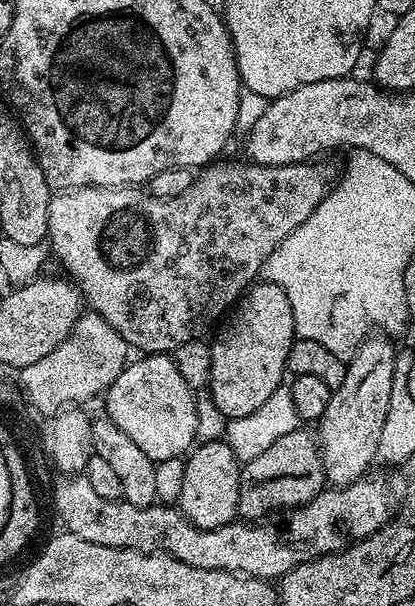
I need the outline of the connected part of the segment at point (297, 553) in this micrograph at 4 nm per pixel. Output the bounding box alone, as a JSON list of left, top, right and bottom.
[53,475,395,579]

